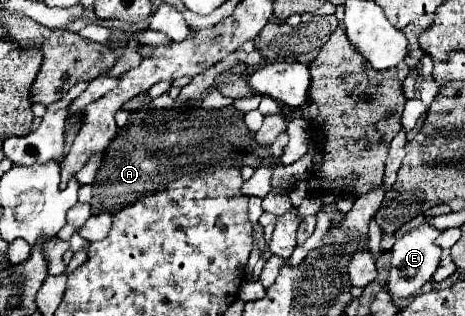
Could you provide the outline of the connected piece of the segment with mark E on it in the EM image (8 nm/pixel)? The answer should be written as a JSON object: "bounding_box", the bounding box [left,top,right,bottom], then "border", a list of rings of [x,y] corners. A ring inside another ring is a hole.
{"bounding_box":[387,224,441,300],"border":[[[423,224],[419,228],[413,228],[411,232],[403,234],[401,238],[397,238],[395,246],[391,248],[391,268],[389,268],[389,278],[387,278],[387,292],[393,300],[401,300],[401,298],[409,298],[415,296],[415,292],[431,280],[433,272],[439,266],[439,256],[441,256],[441,248],[435,244],[435,238],[441,232],[431,228],[429,224]]]}

